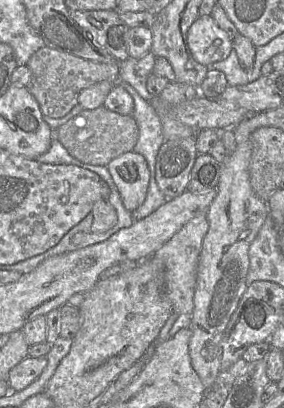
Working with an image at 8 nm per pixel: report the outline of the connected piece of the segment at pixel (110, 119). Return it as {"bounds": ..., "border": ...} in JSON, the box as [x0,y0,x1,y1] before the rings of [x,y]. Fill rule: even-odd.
{"bounds":[55,105,139,166],"border":[[[104,105],[83,109],[55,130],[56,139],[77,160],[91,165],[107,166],[114,158],[133,150],[139,129],[133,115],[121,115]]]}

